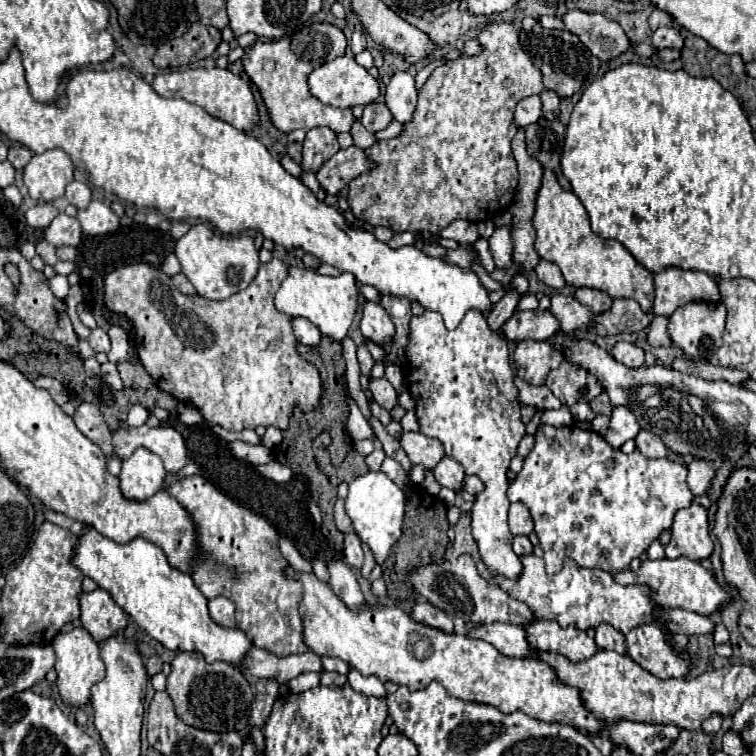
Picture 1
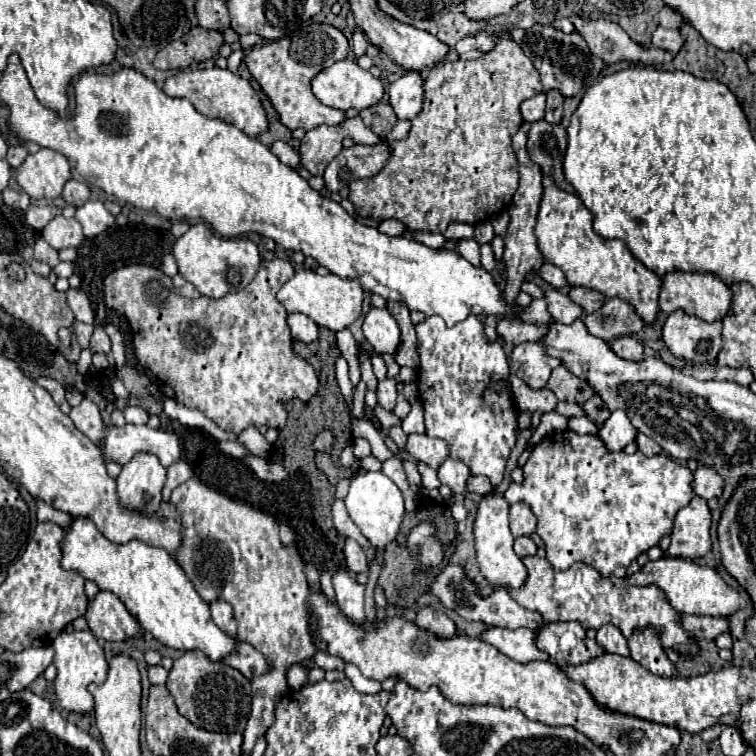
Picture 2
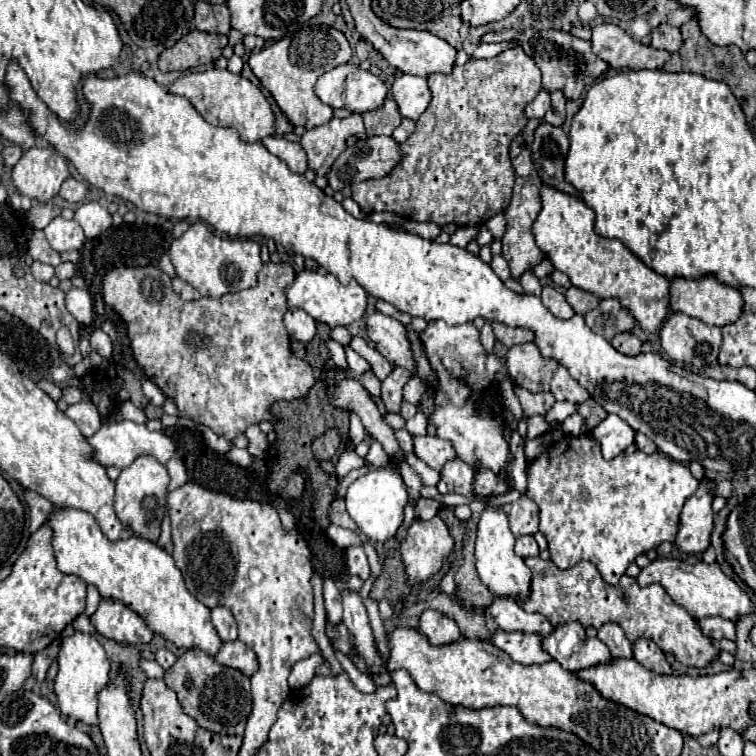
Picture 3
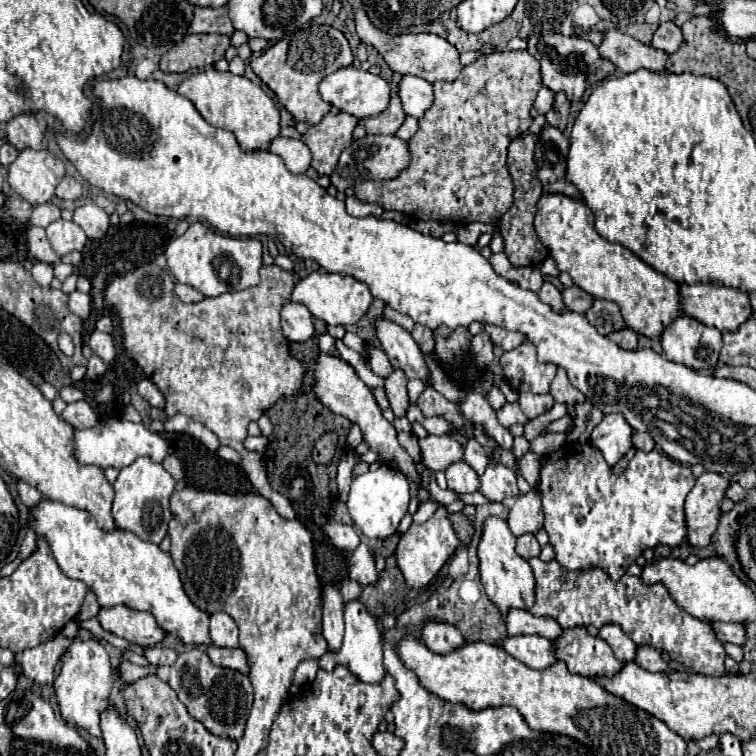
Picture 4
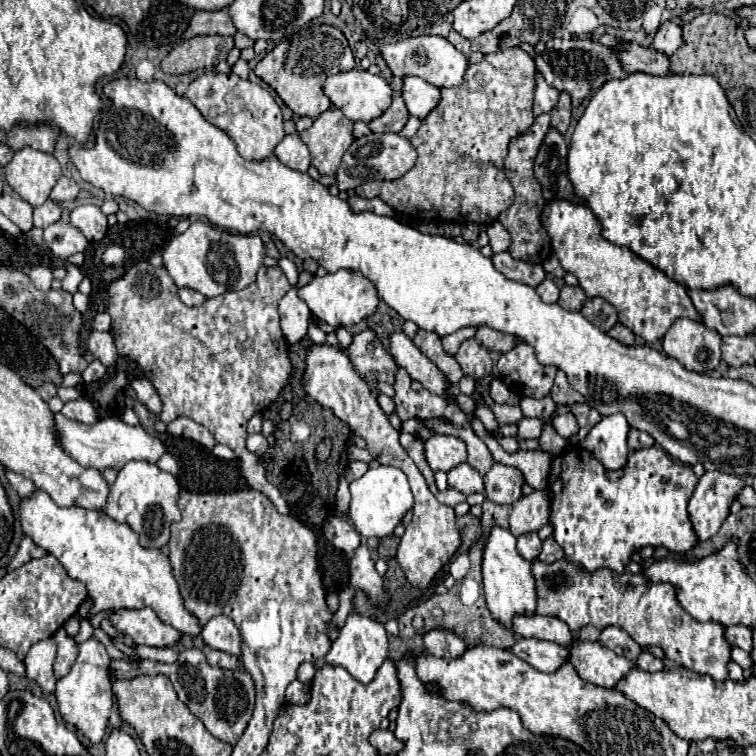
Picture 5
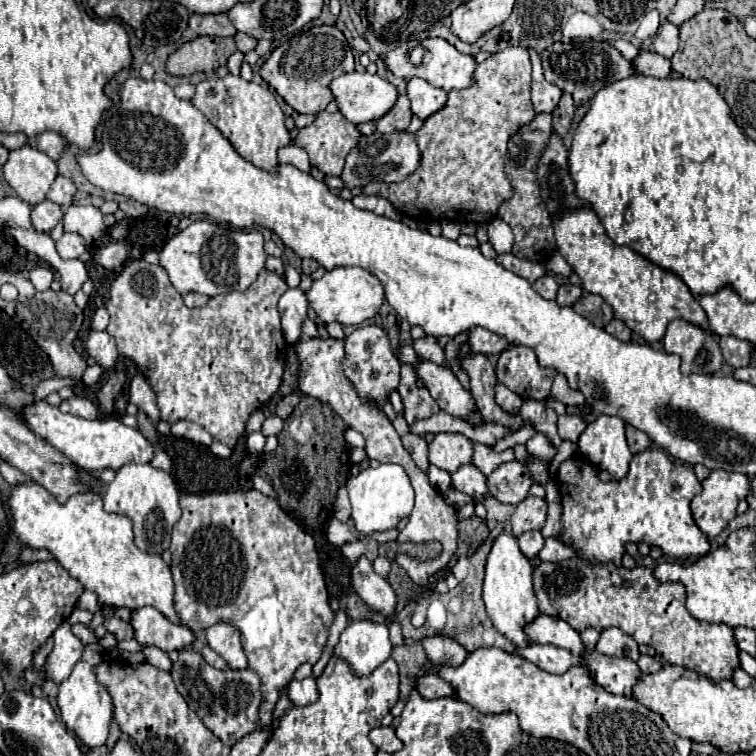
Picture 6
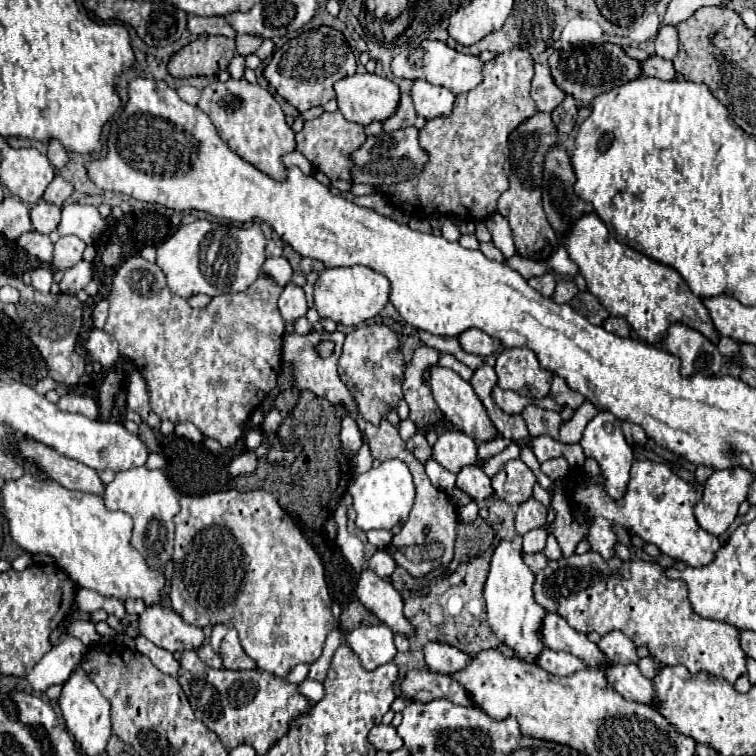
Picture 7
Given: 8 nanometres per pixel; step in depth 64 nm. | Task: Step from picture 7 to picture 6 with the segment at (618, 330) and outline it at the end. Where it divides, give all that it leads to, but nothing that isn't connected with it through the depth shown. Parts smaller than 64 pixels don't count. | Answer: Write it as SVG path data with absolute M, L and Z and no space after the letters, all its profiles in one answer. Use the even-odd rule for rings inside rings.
M616 318L606 326L606 332L612 334L612 336L616 336L618 340L624 340L624 342L628 342L630 340L630 334L632 334L630 328L622 320L616 320Z

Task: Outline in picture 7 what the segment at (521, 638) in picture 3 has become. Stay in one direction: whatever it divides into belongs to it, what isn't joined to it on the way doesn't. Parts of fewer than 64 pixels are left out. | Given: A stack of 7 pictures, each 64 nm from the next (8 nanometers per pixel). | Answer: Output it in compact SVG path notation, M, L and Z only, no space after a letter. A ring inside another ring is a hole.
M544 648L544 652L538 658L538 666L542 666L546 672L556 674L556 676L570 676L570 674L586 668L584 662L578 660L576 656L572 656L568 652L556 652L550 648Z

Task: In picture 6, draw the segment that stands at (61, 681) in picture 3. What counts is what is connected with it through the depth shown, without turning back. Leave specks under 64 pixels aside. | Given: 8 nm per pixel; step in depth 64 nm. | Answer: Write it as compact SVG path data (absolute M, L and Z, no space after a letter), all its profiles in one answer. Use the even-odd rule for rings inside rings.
M98 644L86 646L80 662L74 666L72 674L60 684L58 692L58 708L64 724L88 746L88 748L98 748L106 744L108 738L108 728L112 722L112 698L106 692L104 686L96 682L94 676L94 666L102 662L102 648Z

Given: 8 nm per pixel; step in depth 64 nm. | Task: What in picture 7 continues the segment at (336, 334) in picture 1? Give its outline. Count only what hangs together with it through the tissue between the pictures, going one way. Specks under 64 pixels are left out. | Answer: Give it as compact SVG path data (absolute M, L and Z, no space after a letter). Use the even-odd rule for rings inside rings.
M360 264L348 268L326 268L314 286L314 304L318 314L344 326L358 326L360 322L374 318L388 304L388 296L388 278Z

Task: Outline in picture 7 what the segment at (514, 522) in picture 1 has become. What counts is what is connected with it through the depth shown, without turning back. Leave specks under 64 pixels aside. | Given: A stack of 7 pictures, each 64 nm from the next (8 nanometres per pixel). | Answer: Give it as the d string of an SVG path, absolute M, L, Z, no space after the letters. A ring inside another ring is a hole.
M526 500L516 512L516 532L522 536L534 528L542 528L546 524L546 514L546 508L538 500Z

